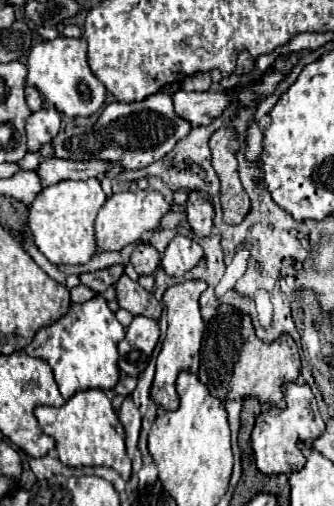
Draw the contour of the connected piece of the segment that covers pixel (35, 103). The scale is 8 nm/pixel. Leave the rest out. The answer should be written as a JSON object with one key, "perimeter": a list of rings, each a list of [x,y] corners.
{"perimeter":[[[30,86],[26,88],[26,104],[28,104],[28,108],[32,112],[36,112],[36,110],[42,108],[42,98],[40,98],[40,94],[38,94],[36,88],[30,88]]]}

